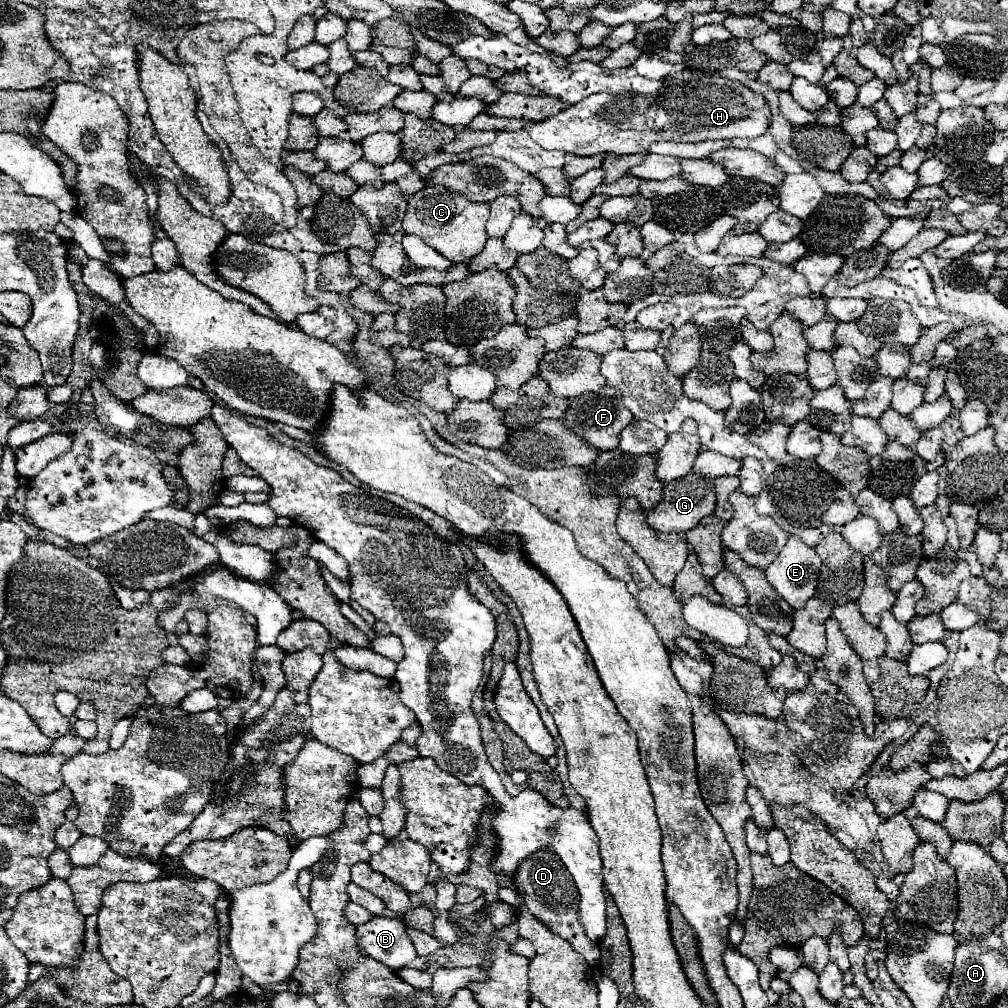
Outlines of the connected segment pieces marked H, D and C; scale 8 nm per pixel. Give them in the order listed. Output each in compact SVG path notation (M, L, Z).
M678 70L650 96L632 92L592 94L544 122L534 122L530 126L530 136L544 150L562 150L578 156L608 152L622 156L642 154L658 140L700 142L718 138L756 138L766 134L770 124L772 112L764 96L716 74Z
M548 850L536 852L532 856L528 856L516 870L514 876L514 884L518 894L522 896L524 904L528 906L530 914L540 920L546 928L550 928L550 932L562 936L564 940L568 940L572 944L572 948L576 952L580 952L584 956L584 960L596 968L598 960L600 960L600 948L588 940L580 920L578 920L578 904L580 904L580 894L576 890L576 884L570 876L570 872L564 868L564 862Z
M426 186L424 190L410 196L402 230L406 234L418 234L428 246L438 250L450 262L458 264L468 262L484 250L484 244L488 240L484 224L488 220L488 214L490 204L486 202L470 202L464 194L452 192L444 186Z

